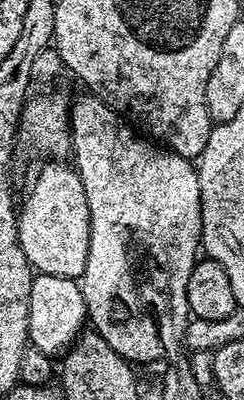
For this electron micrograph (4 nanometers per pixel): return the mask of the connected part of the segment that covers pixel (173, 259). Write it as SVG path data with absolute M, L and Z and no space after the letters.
M97 95L85 96L73 98L70 106L70 148L72 158L74 157L72 165L79 179L82 180L84 195L88 195L88 211L90 212L90 250L86 260L86 269L80 278L86 304L86 316L93 332L100 334L108 343L108 347L112 347L112 351L120 354L125 361L137 363L137 361L158 361L161 357L170 359L178 353L176 352L178 348L180 350L183 348L186 325L192 320L186 288L188 287L188 275L192 275L194 262L200 257L202 239L202 200L200 199L198 170L191 158L181 157L179 153L173 153L171 149L165 148L145 136L137 137L133 133L135 130L115 110L111 109L103 98Z

